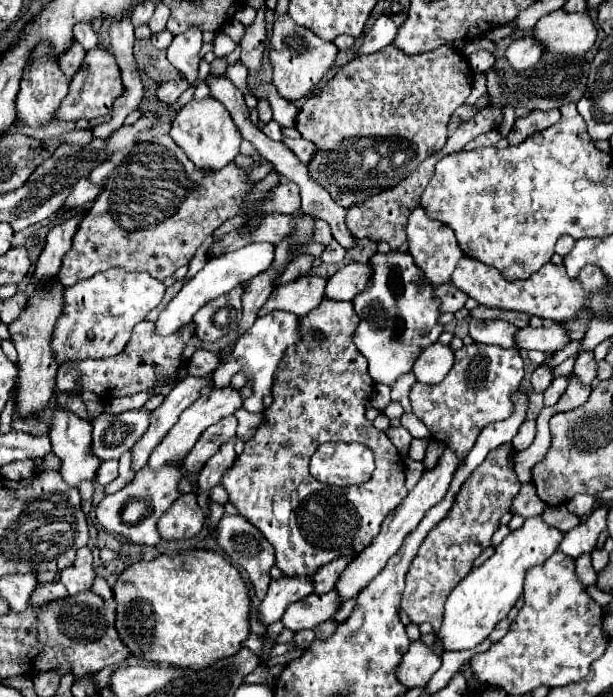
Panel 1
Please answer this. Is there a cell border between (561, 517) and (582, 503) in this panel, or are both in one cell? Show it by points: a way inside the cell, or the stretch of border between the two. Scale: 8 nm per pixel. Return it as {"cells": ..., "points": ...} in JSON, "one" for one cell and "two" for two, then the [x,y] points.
{"cells":"two","points":[[565,505],[569,512],[572,512],[575,516],[580,516],[583,520]]}

